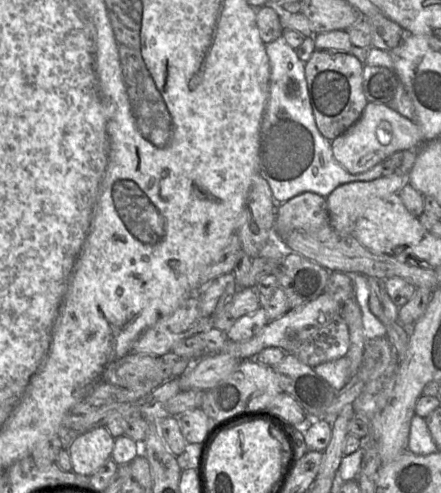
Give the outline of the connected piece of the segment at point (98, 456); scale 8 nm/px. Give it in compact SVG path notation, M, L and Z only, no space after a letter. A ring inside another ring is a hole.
M98 426L80 434L71 444L69 453L72 470L91 476L109 458L115 445L115 438L105 426Z

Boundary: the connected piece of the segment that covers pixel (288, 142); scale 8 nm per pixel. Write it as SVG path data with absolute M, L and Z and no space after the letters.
M283 36L265 44L270 62L269 99L263 113L259 132L259 174L267 181L277 203L285 203L289 199L304 193L314 192L327 197L338 186L355 181L372 181L383 176L383 164L378 163L361 174L351 174L336 160L331 141L318 130L305 76L305 63L298 57Z

